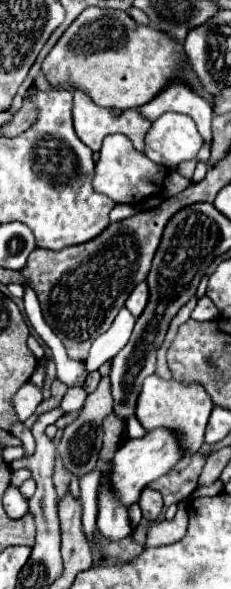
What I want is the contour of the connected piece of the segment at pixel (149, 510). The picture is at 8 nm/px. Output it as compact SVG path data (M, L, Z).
M145 487L145 491L141 491L141 497L139 497L139 507L141 507L143 517L147 521L155 521L157 515L163 511L163 497L161 497L161 493L157 493L151 487Z

